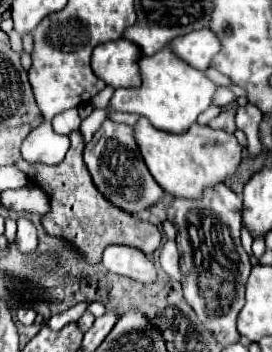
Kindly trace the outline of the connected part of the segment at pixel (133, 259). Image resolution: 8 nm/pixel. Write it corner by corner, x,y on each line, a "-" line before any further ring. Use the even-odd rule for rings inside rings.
111,245
103,251
103,261
107,271
111,273
119,273
119,275
127,275
135,281
141,283
151,283
155,281
155,267
149,261
149,257
135,249
135,247
127,247
127,245

